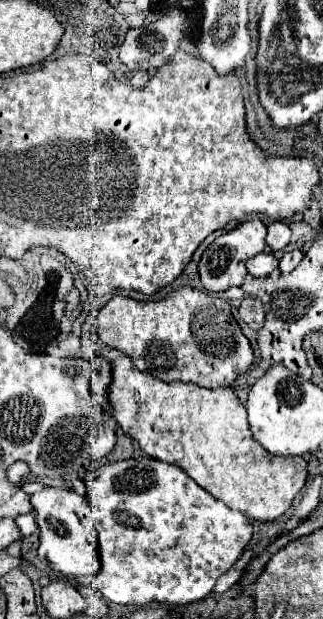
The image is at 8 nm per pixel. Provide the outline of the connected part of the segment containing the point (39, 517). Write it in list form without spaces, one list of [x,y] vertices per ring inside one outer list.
[[[45,487],[39,493],[31,495],[31,505],[35,511],[35,521],[39,525],[39,559],[45,559],[53,569],[61,569],[63,575],[95,575],[99,571],[99,545],[97,545],[97,531],[89,523],[91,505],[87,497],[77,495],[73,489],[55,489]]]

